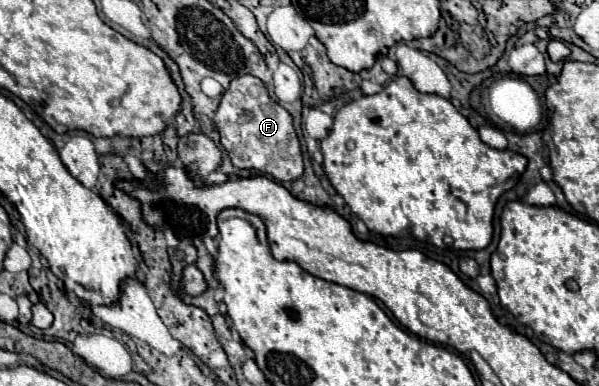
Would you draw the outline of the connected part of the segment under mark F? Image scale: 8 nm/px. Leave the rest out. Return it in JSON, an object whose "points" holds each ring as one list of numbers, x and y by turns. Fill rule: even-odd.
{"points":[[244,74,230,82,218,104,214,126,220,134,220,144,238,170,256,170,278,182,294,182,302,176,302,150,292,126,292,116,270,98,268,88,260,78]]}

